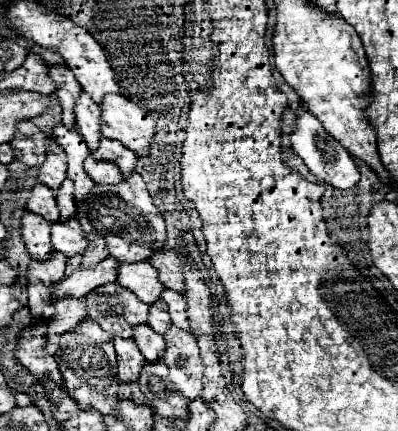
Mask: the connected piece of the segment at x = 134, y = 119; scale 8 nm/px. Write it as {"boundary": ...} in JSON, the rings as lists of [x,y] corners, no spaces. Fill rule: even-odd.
{"boundary":[[[106,95],[102,103],[102,135],[116,139],[138,157],[148,155],[154,143],[156,121],[122,95]]]}

